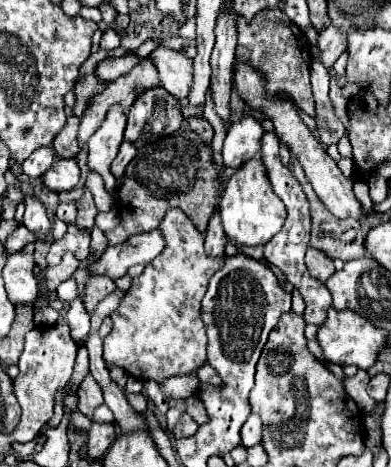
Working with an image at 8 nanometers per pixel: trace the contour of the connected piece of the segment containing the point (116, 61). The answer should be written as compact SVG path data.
M107 56L105 60L101 60L95 66L95 76L101 80L117 80L121 74L129 72L133 68L133 64L141 62L135 56Z

